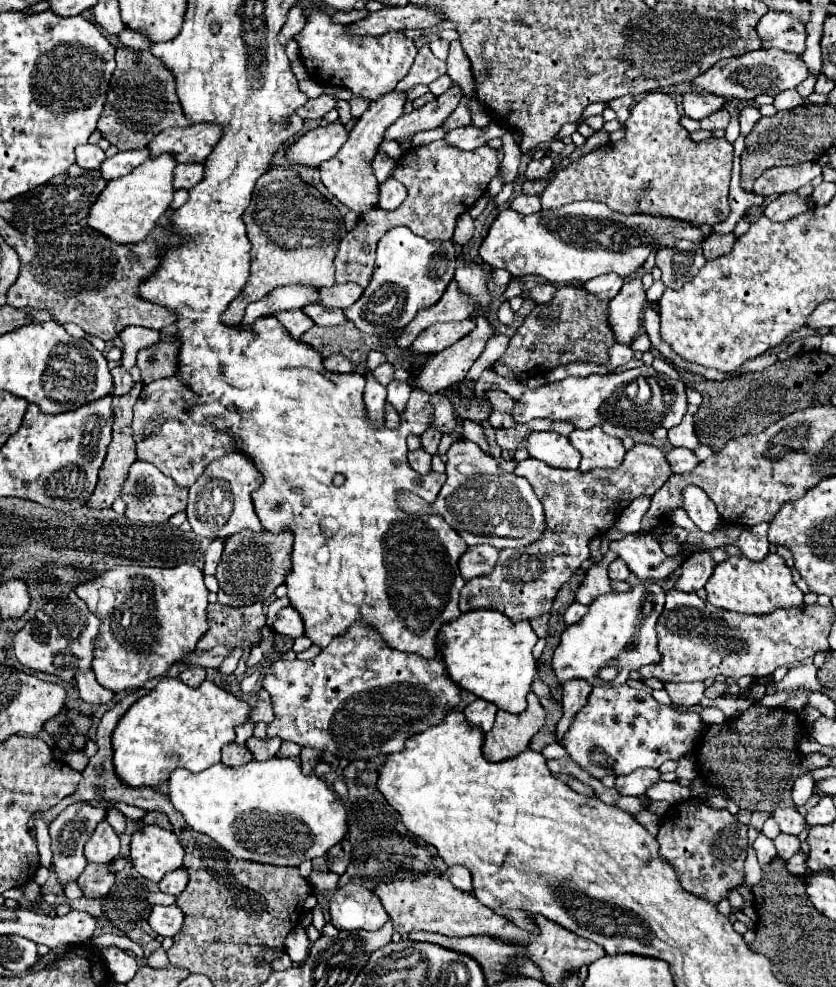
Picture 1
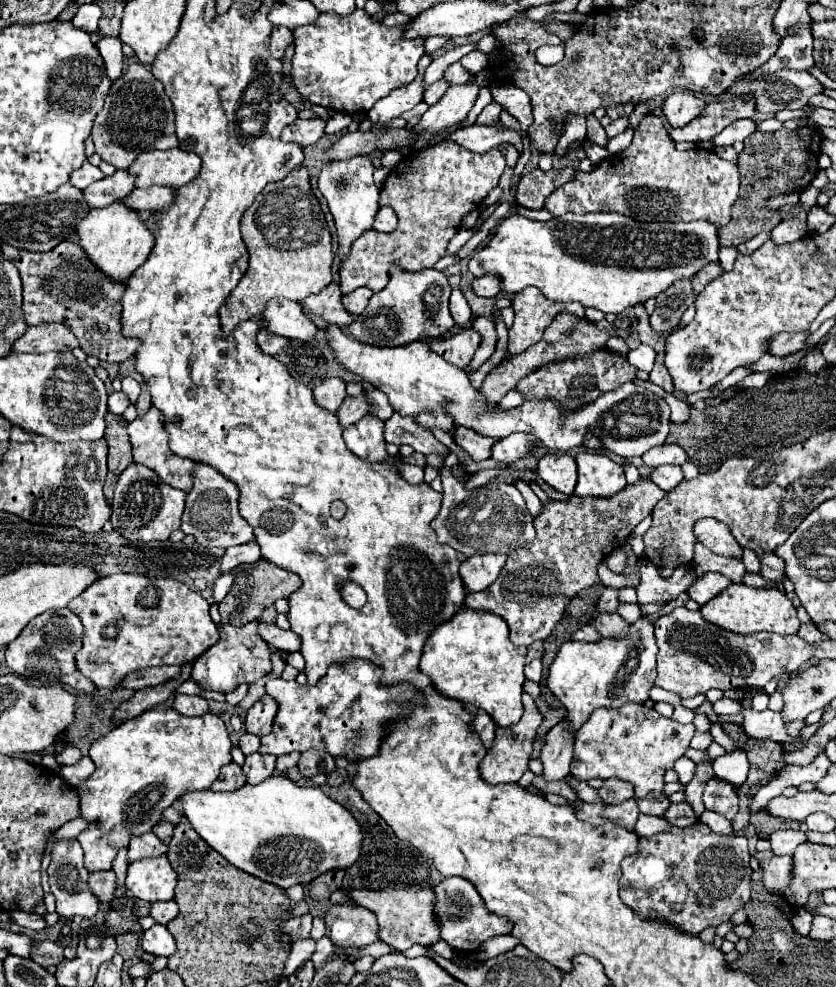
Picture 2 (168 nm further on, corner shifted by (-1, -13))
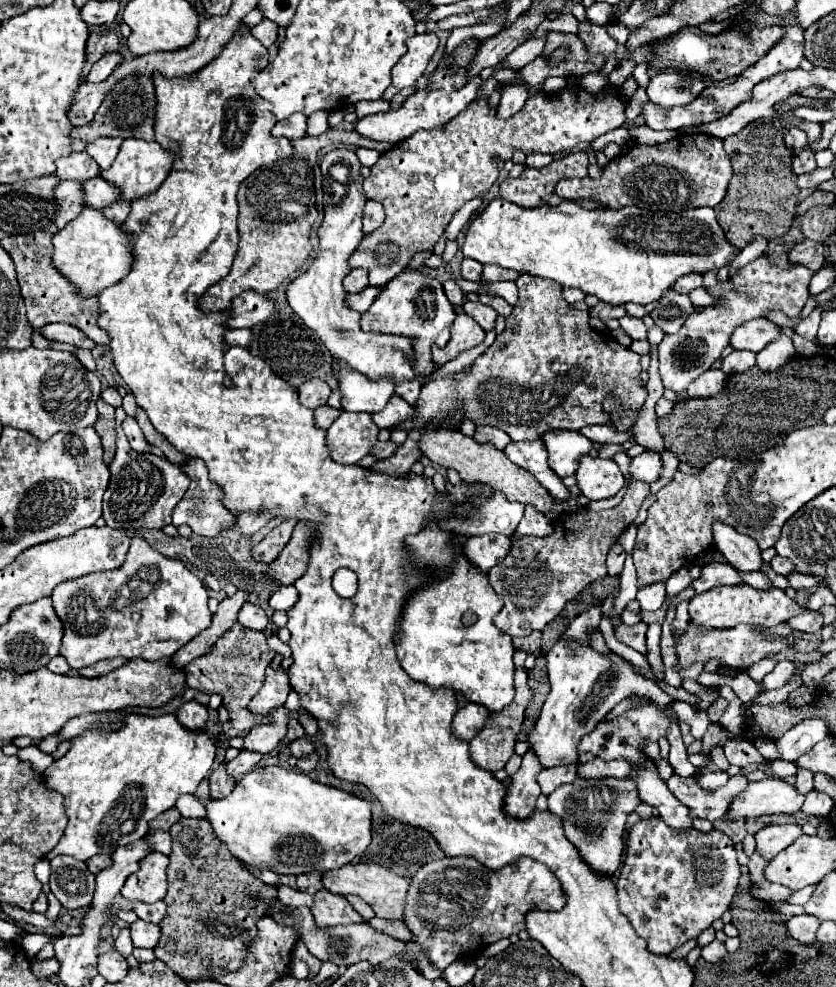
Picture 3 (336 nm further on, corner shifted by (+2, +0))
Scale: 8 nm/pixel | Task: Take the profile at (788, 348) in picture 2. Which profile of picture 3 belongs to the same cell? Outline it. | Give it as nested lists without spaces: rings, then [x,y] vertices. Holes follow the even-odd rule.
[[[754,318],[734,330],[734,334],[730,336],[730,346],[734,350],[760,352],[764,346],[768,346],[778,336],[780,336],[780,330],[776,324],[772,324],[766,318]]]

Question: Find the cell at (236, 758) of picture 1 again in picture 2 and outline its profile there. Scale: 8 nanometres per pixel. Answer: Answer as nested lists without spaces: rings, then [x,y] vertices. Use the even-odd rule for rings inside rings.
[[[231,761],[225,767],[221,767],[221,775],[211,785],[211,789],[213,791],[235,791],[235,789],[239,789],[243,785],[245,785],[245,775],[243,775],[241,767]]]

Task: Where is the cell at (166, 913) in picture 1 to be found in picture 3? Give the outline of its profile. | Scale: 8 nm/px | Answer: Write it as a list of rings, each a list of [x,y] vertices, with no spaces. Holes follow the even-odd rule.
[[[136,920],[134,924],[130,924],[130,938],[136,948],[154,948],[160,940],[160,926]]]

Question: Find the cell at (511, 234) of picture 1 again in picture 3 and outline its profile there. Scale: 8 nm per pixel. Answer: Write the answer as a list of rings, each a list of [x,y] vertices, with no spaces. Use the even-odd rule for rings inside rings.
[[[496,198],[470,222],[468,232],[466,232],[466,240],[464,240],[464,246],[462,246],[462,252],[464,252],[464,258],[472,258],[472,260],[476,260],[480,264],[496,264],[496,266],[502,266],[502,268],[512,268],[512,270],[518,270],[518,272],[526,272],[526,274],[534,274],[534,276],[540,276],[540,278],[548,278],[548,280],[558,282],[560,286],[580,288],[586,294],[598,296],[606,304],[618,306],[618,304],[628,304],[628,302],[650,304],[650,302],[658,300],[680,276],[686,276],[690,272],[698,272],[698,274],[706,274],[710,270],[718,272],[720,268],[724,268],[728,264],[728,260],[736,252],[736,248],[726,240],[724,230],[720,228],[712,208],[694,208],[694,210],[684,210],[680,214],[676,214],[676,212],[654,212],[654,210],[644,210],[644,208],[638,208],[638,206],[626,206],[626,208],[620,208],[620,210],[612,210],[612,208],[584,210],[576,202],[562,202],[558,206],[540,206],[540,208],[520,208],[520,206],[512,204],[512,202]]]

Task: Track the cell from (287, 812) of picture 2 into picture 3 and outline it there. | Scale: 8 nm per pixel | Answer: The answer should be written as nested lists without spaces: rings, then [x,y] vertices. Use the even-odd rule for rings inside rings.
[[[280,766],[254,768],[228,798],[212,798],[206,820],[232,856],[276,874],[298,876],[342,868],[364,854],[372,840],[372,814],[366,800]]]

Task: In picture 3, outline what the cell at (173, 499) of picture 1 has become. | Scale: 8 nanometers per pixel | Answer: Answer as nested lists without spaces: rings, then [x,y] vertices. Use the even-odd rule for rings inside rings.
[[[124,440],[116,442],[116,454],[110,462],[110,484],[104,492],[104,514],[106,526],[110,528],[122,528],[122,530],[154,530],[164,528],[172,522],[170,514],[174,506],[180,502],[182,494],[186,492],[186,486],[190,478],[180,470],[180,466],[170,464],[166,458],[134,452],[130,444]]]

